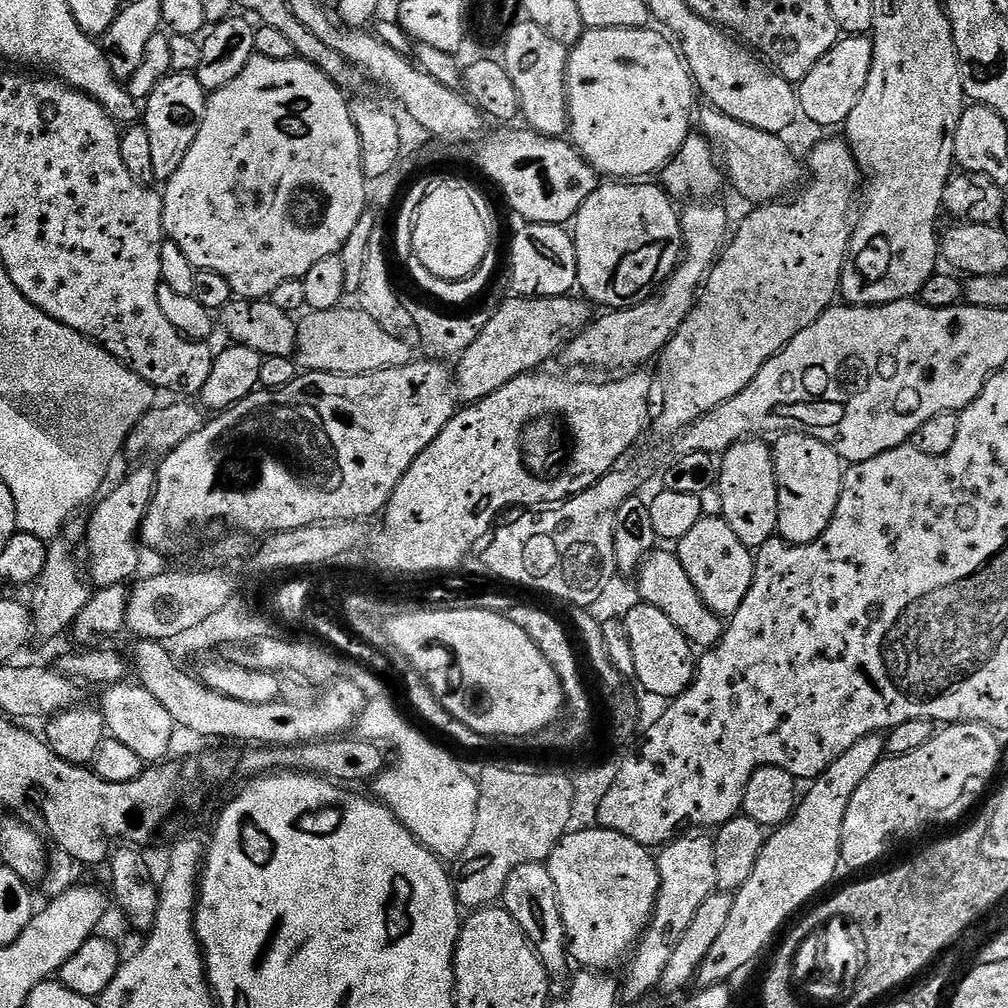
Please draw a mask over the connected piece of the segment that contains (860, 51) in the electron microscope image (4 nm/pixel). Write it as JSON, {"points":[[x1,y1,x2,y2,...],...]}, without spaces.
{"points":[[848,34,835,44,825,56,814,62,814,70,799,81,798,95,803,119,820,128,843,125,850,110,858,106,862,90,866,90,866,78,870,78,872,65,872,41,864,34]]}

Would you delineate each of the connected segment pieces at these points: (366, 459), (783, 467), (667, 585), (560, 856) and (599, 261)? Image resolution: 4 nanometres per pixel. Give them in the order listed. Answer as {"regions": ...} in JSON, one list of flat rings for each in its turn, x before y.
{"regions":[[[424,358,421,361,421,364,413,362,390,370,378,370,357,376,305,371,297,375,296,379,290,381,284,388,254,391,234,407,225,408,223,412,213,415,201,426,198,434,190,434,190,438,186,438,182,446,167,453,159,461,161,464,156,468,156,489,144,515,144,524,140,527,140,540,143,547,153,548,156,552,180,552,188,544,188,527,191,524,208,524,211,520,221,520,222,523,229,524,229,529,250,532,260,538,265,534,298,530,298,526,314,526,327,520,363,521,364,516,372,516,375,512,376,515,383,513,398,482,402,482,402,474,410,470,414,458,418,458,418,454,422,454,422,450,426,450,426,446,430,446,430,442,434,442,434,438,442,434,450,418,458,411,453,369,451,367,448,369,447,363,437,362,431,358]],[[785,432,775,437,772,461,776,464,778,486,779,539,788,544,809,544,830,526,834,510,838,510,838,498,842,494,842,482,846,471,845,461,826,442,808,436,804,432]],[[657,550,649,554,641,562,640,571,635,573,634,580,640,591,639,599,650,606,658,606,658,610,662,610,662,614,666,614,666,618,670,618,670,622,674,622,674,626,678,626,678,630,682,630,684,637,697,649,710,649,723,638,725,621,716,616,710,606,706,606,706,602,702,602,698,590,694,590,690,582,690,574,686,574,675,551]],[[609,828,569,831,546,861,564,923,568,955,584,970,612,970,635,949,648,926,660,889,656,856]],[[604,182,594,190,594,194,590,194,590,198,586,198,586,202,582,202,574,221,578,258,576,282,579,291,584,291,583,295,593,305,601,304,604,310,633,308,649,300,664,287,665,282,672,277,672,271,680,265,684,250,681,213,678,208,676,212,675,206,673,197,656,182]]]}

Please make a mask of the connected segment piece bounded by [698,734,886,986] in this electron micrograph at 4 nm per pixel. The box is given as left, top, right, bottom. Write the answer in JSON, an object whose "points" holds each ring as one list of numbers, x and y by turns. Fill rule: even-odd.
{"points":[[877,734,858,738,846,754,841,754,826,771,817,776,807,785,808,793,799,797,792,819,787,824,781,824,765,839,762,854,758,854,758,862,754,866,754,874,746,878,746,882,735,893,730,918,726,918,726,926,718,937,718,942,710,946,710,952,700,966,698,980,701,985,722,984,731,981,735,972,740,972,768,943,772,935,803,906,807,900,812,900,836,876,836,867,841,867,840,842,842,840,842,822,846,818,846,806,850,806,850,798,854,798,854,790,862,786,862,782,870,775,870,770,878,766,878,762,885,759,886,740]]}

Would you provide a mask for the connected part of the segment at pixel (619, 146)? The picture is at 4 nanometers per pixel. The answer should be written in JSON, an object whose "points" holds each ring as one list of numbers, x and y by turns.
{"points":[[655,27,623,28,622,30,589,28,577,44,571,45,568,53,568,130,570,143,573,148,580,151,584,161,601,177,652,178,663,172,665,166,675,158,678,150,686,142,686,138,693,131,694,108,692,112,692,103,695,100,698,100,698,92,694,87,692,73,688,71,688,66,684,63,684,58,680,55,677,45,663,31,657,30]]}

